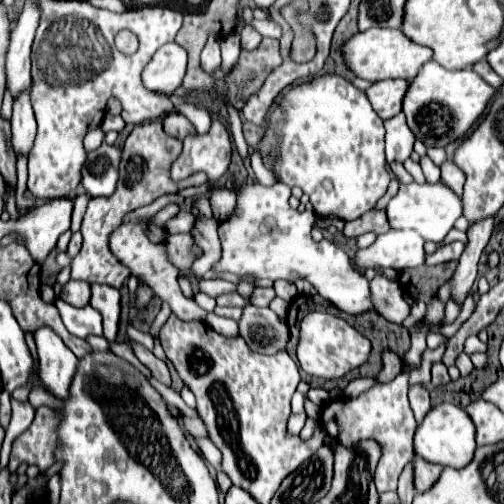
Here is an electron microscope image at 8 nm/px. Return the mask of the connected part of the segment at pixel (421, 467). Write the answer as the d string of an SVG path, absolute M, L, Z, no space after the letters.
M416 459L414 485L416 485L418 493L428 491L428 487L432 487L432 483L436 483L436 479L440 477L442 469L444 467L440 467L440 465L432 465L432 463L426 463L424 459Z

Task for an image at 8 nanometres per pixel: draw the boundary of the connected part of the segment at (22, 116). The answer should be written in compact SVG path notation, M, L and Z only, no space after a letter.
M30 89L14 99L12 113L12 145L16 153L28 153L36 137L36 119L30 103Z

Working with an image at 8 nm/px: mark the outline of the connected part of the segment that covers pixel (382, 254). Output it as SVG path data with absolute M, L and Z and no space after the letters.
M388 231L376 239L376 243L368 249L360 249L356 253L356 267L392 267L396 271L420 267L426 263L424 239L416 231Z

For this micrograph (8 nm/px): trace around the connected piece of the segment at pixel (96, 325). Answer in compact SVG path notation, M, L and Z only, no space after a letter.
M56 299L54 305L58 307L60 317L72 335L80 339L86 339L88 335L102 335L102 317L90 305L78 309L78 307L64 303L62 299Z

